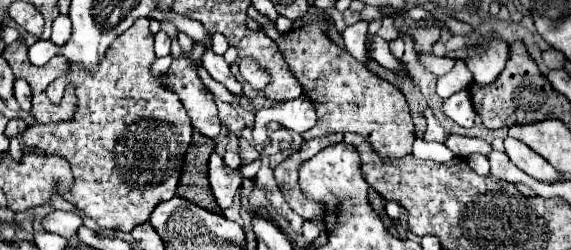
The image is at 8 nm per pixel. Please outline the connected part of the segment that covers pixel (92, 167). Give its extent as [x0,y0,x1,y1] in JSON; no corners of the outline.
[23,17,193,233]

